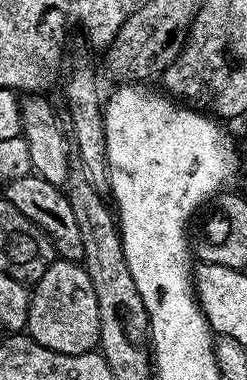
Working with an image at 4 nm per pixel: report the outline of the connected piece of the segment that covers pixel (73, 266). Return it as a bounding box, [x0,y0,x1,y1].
[27,259,100,356]

